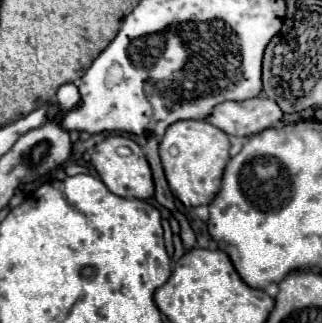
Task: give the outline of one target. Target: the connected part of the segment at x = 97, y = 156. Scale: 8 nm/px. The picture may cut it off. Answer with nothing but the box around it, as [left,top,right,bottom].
[91,136,153,200]

